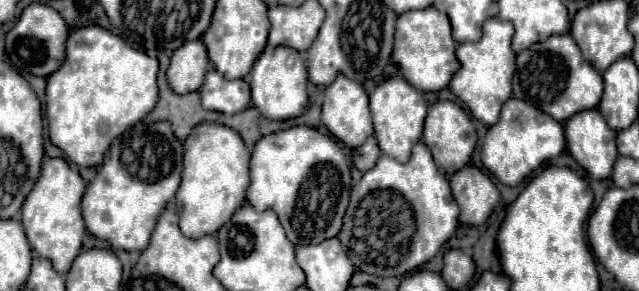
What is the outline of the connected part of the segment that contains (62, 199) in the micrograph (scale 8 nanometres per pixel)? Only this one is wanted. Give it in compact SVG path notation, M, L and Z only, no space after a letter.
M45 157L41 165L41 175L33 185L29 199L25 199L21 207L21 223L31 243L31 249L37 255L49 259L53 263L53 269L61 275L69 271L73 259L81 251L81 243L85 237L85 223L79 207L83 191L85 191L85 181L81 179L79 173L75 173L67 165L67 161Z

